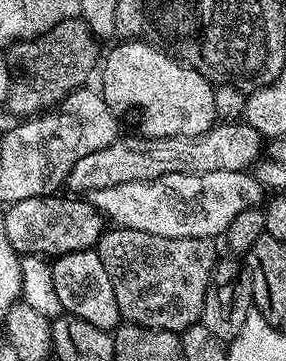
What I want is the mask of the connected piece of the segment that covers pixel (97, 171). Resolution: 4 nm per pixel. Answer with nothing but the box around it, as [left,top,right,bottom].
[66,122,265,194]

